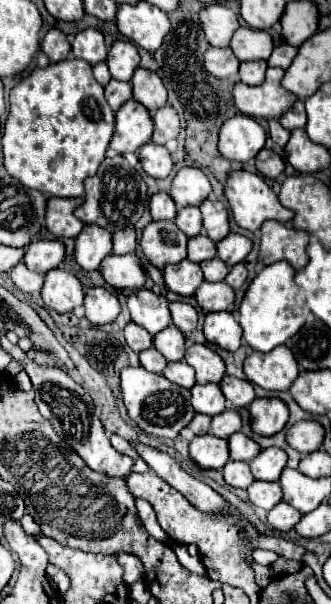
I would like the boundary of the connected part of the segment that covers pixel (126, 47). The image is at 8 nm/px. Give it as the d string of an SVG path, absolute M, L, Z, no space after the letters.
M117 40L111 50L109 50L109 56L107 56L107 64L109 64L109 70L111 70L111 76L115 80L125 80L129 82L133 72L137 70L139 66L139 52L137 52L137 46L127 42L127 40Z

